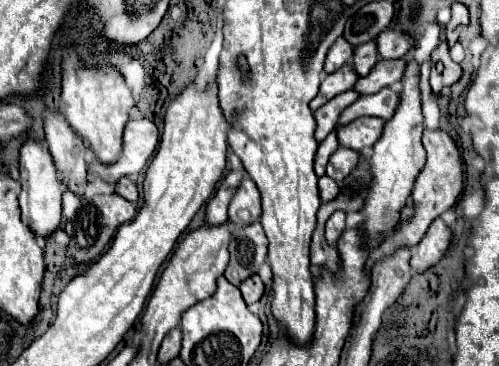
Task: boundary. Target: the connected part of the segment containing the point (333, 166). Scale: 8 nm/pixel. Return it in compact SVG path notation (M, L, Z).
M338 147L330 161L328 161L328 167L326 167L326 175L330 179L334 179L336 183L340 183L344 177L348 177L348 173L356 167L358 163L358 153L352 151L352 149L346 149L346 147Z

